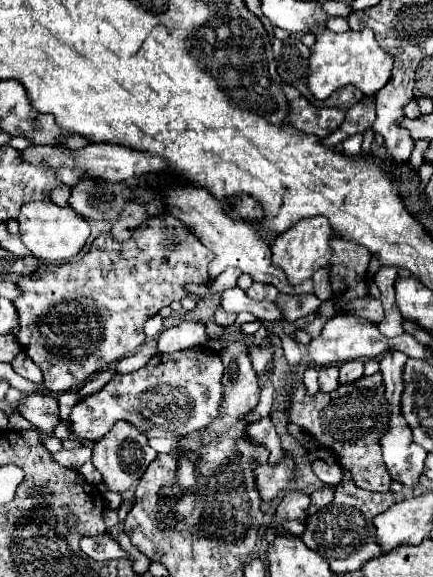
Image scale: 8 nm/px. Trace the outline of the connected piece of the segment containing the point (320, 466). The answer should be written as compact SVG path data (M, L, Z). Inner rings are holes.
M314 460L312 462L312 470L330 488L336 488L344 478L344 470L338 464L328 464L324 460Z

